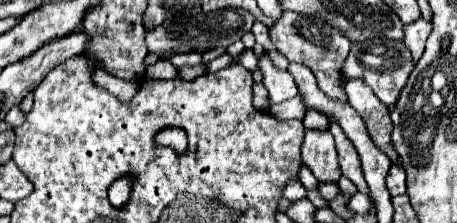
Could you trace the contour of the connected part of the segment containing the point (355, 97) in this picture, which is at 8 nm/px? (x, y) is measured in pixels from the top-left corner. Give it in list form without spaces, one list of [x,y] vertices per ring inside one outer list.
[[[351,80],[349,84],[345,84],[345,94],[347,94],[349,106],[353,106],[357,114],[363,118],[367,132],[371,140],[375,142],[375,146],[381,148],[391,160],[395,160],[397,152],[391,146],[393,124],[391,124],[387,106],[381,104],[381,100],[373,96],[371,88],[367,84],[361,84],[361,80]]]

